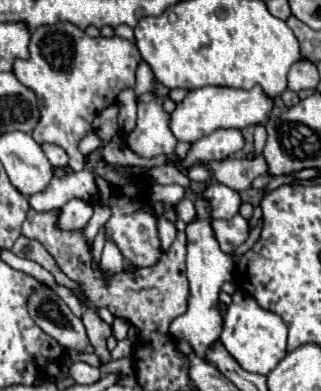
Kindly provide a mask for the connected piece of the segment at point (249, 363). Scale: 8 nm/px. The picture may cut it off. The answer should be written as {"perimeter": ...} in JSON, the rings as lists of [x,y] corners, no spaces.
{"perimeter":[[[236,290],[232,294],[232,304],[228,306],[228,312],[224,316],[220,340],[244,370],[256,374],[268,374],[270,370],[274,370],[282,356],[286,356],[286,334],[288,328],[278,314],[260,308],[248,292]]]}

